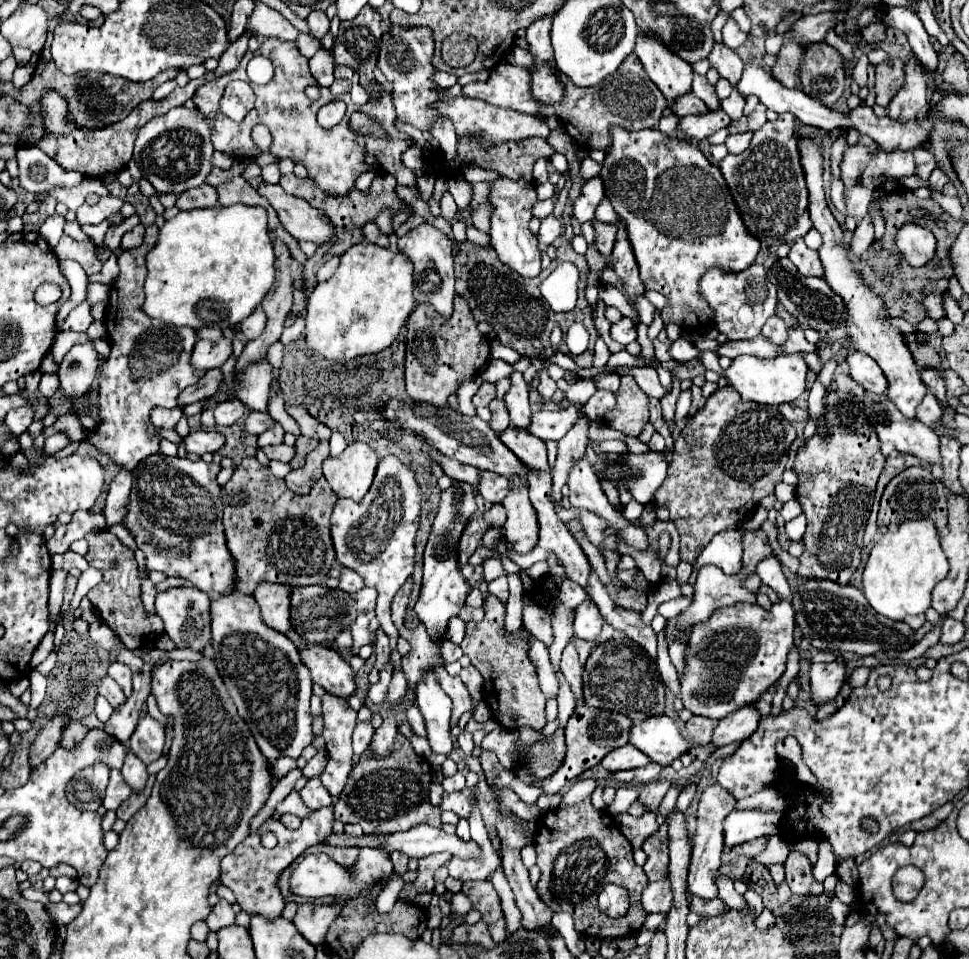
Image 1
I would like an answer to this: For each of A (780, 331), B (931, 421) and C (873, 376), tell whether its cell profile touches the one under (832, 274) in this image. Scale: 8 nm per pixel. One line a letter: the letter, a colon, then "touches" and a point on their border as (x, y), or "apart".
A: apart
B: touches (920, 403)
C: touches (876, 364)

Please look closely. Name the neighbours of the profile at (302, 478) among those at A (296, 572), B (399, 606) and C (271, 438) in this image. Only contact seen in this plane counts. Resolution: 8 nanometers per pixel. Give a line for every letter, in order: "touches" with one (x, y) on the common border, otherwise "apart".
A: touches (298, 493)
B: apart
C: apart

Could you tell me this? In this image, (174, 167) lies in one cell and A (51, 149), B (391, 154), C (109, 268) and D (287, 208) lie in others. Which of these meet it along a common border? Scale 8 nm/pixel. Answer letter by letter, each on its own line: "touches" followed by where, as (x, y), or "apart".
A: touches (149, 120)
B: touches (210, 125)
C: apart
D: apart

